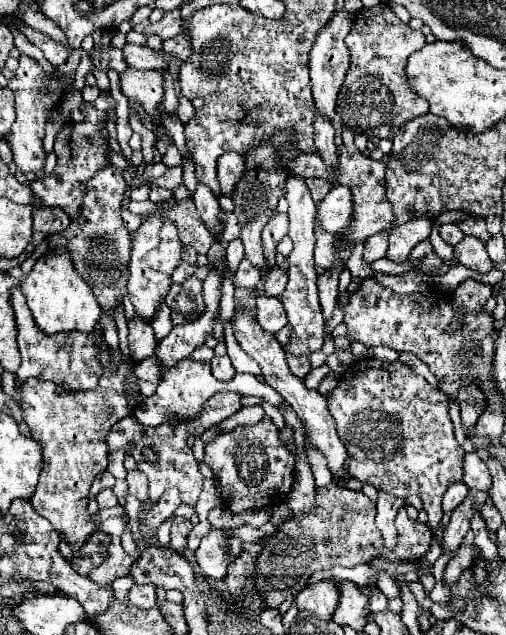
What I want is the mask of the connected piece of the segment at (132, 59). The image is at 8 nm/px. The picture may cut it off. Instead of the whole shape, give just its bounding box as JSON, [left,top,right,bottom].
[124,44,174,69]

